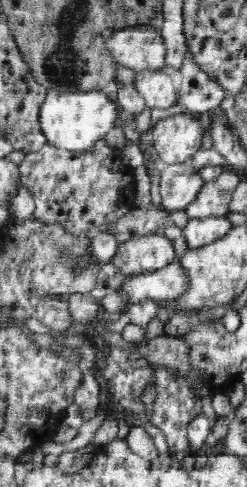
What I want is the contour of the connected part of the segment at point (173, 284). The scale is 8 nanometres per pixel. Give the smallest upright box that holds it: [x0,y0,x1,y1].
[116,260,188,316]

